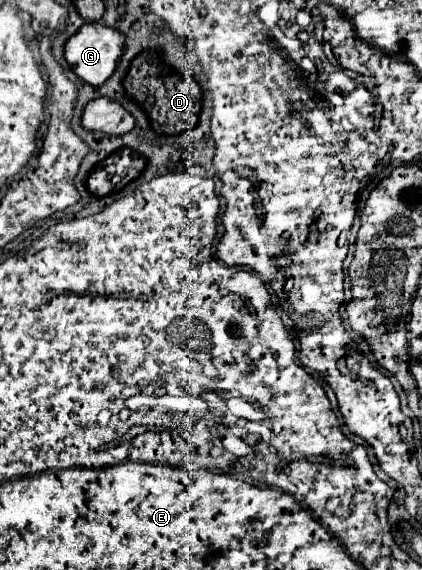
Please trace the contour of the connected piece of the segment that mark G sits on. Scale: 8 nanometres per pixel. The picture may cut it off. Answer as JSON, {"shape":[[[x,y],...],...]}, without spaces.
{"shape":[[[86,22],[76,34],[72,34],[64,44],[64,58],[70,68],[78,74],[78,78],[88,86],[102,86],[114,72],[118,58],[122,56],[122,34],[118,30],[110,30],[102,26],[102,22]]]}

